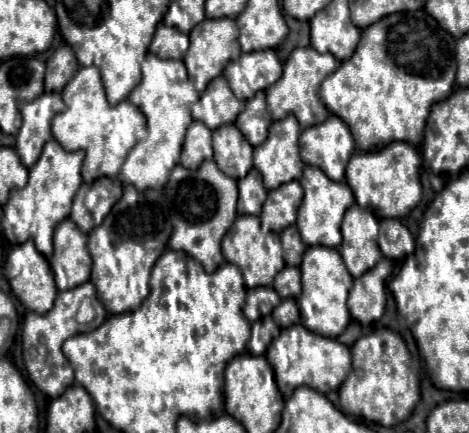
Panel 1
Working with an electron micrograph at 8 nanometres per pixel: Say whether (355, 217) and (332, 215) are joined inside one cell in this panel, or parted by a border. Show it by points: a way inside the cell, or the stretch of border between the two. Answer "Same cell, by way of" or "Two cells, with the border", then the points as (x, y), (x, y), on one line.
Two cells, with the border (337, 248), (340, 247), (343, 240), (341, 225), (344, 214), (355, 203)

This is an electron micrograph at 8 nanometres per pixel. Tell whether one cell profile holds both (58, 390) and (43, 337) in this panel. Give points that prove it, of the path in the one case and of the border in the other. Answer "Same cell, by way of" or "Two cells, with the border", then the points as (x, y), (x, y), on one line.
Same cell, by way of (46, 386)

